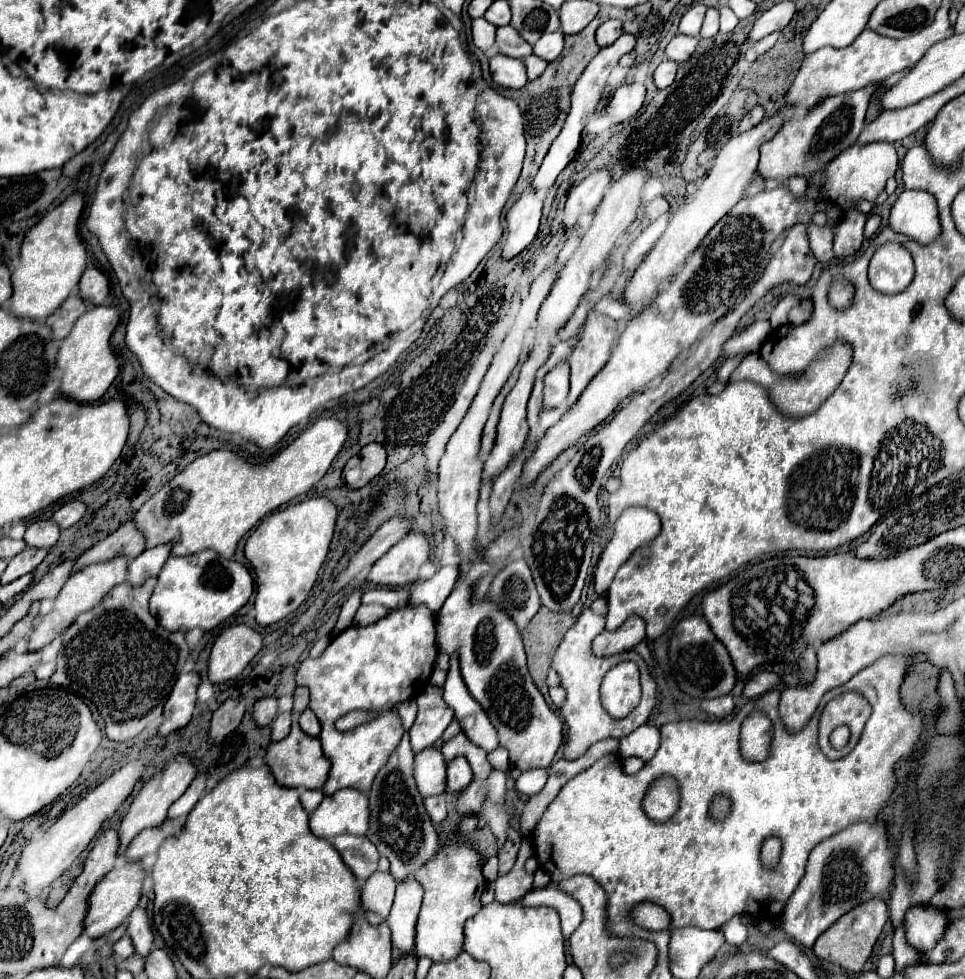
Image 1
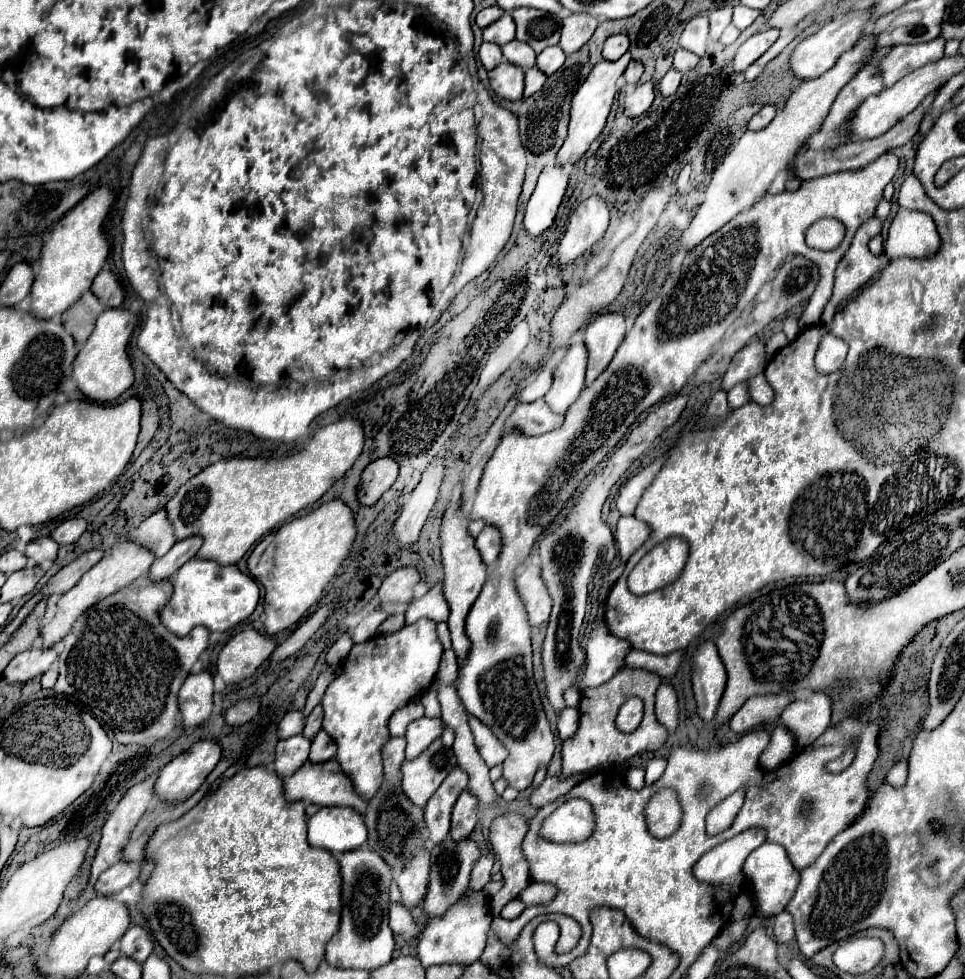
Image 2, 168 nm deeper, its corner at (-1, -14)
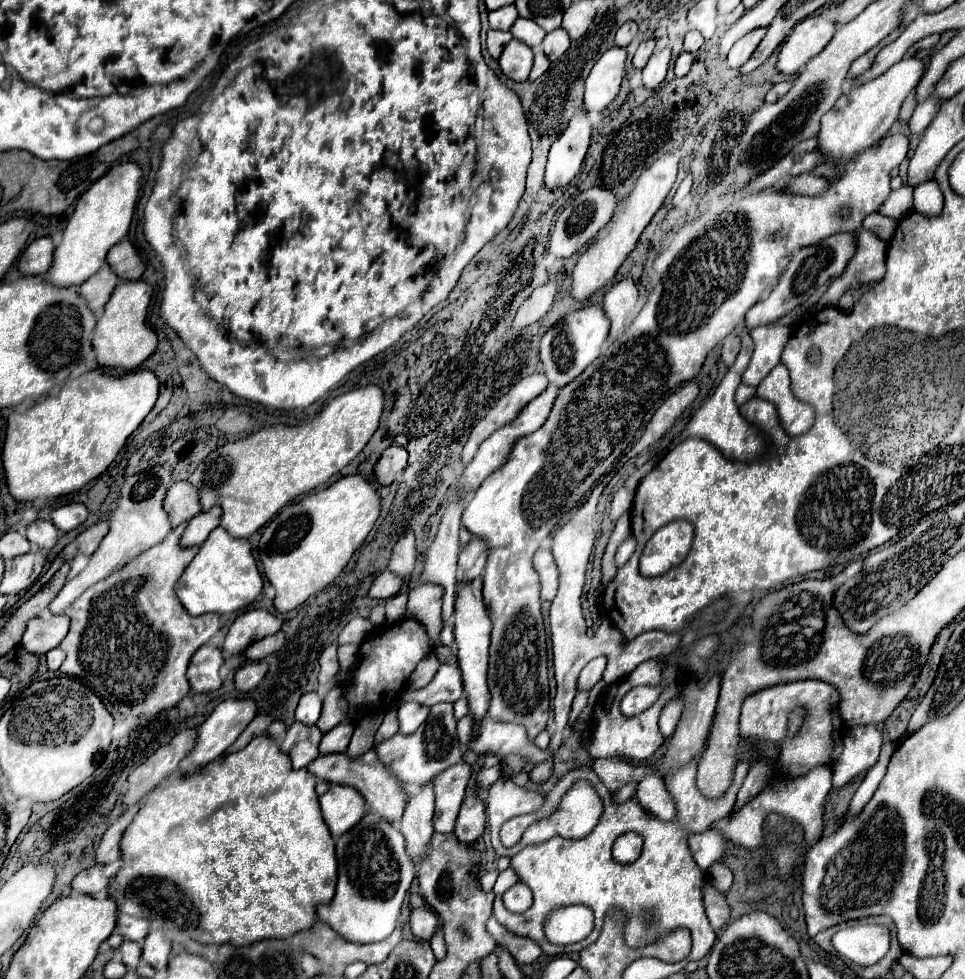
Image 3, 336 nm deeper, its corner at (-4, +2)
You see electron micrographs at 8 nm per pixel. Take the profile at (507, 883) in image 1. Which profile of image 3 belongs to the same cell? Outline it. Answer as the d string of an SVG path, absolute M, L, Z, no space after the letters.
M518 882L502 894L502 900L510 912L526 912L526 908L530 908L532 904L532 892L530 888L526 888L526 884Z

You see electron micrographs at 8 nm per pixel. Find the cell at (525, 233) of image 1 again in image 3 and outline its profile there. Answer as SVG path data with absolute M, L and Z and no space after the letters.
M576 112L564 134L552 144L544 174L544 186L558 190L576 176L590 144L590 118L586 112Z

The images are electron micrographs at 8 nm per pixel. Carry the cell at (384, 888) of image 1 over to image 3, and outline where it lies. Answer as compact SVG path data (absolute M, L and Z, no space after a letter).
M426 904L422 908L412 908L410 910L410 928L416 938L430 940L438 928L438 914Z

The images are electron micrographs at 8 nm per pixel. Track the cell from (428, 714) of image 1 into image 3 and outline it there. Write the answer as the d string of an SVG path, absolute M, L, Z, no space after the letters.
M416 702L402 704L402 708L398 708L400 732L402 734L410 734L410 732L418 730L418 726L426 720L428 714L430 714L430 708L428 706L422 706L422 704L416 704Z

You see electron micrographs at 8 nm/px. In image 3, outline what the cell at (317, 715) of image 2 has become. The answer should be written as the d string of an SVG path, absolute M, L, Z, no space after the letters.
M334 686L332 690L328 690L328 694L324 696L324 706L322 706L322 716L318 718L318 728L322 732L332 730L336 724L340 724L346 718L348 712L348 704L344 698L342 688Z

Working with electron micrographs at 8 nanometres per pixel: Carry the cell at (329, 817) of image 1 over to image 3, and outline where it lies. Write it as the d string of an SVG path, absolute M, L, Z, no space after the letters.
M330 786L326 794L319 797L319 803L324 822L334 840L358 824L362 814L366 814L366 802L350 786Z

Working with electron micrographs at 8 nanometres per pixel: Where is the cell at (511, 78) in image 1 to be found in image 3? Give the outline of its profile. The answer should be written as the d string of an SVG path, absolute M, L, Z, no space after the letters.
M510 40L508 46L504 48L502 56L498 58L498 64L504 72L504 76L516 80L516 82L526 82L530 68L532 68L532 50L526 48L524 42L520 40Z

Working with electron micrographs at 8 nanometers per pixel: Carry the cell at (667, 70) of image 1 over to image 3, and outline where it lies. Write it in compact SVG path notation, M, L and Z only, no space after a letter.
M682 52L682 54L678 56L676 64L674 64L674 74L676 74L676 76L684 76L684 74L690 70L692 62L694 62L694 56L688 54L688 52Z

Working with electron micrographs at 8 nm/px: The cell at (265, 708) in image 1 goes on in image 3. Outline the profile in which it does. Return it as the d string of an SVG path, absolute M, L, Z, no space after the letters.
M308 692L300 698L298 708L296 708L296 720L304 724L316 724L318 716L322 710L322 698L316 692Z

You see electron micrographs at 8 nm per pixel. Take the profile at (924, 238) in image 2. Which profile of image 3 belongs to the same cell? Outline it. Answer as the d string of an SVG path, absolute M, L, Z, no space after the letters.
M924 182L924 184L918 184L914 188L914 194L912 194L912 212L918 212L922 216L938 216L938 212L942 210L942 192L938 188L938 184L934 182Z

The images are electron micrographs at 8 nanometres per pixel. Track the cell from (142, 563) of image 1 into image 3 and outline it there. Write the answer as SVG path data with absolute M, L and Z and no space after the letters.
M218 506L194 516L180 538L180 546L200 546L206 540L206 536L220 524L220 516L222 510Z

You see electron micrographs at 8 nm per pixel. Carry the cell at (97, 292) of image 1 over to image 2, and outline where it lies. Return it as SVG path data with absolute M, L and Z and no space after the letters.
M101 270L97 274L97 278L93 280L93 286L91 286L91 292L95 292L95 296L99 296L99 300L103 300L103 304L109 308L121 306L121 302L125 298L121 284L117 282L117 278L111 270Z

